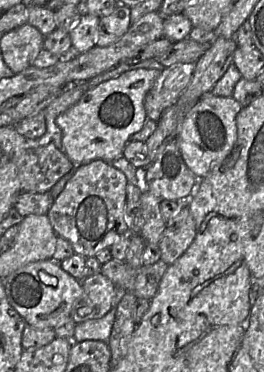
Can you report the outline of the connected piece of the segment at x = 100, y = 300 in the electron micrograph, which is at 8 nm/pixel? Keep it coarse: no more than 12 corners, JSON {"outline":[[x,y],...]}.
{"outline":[[101,273],[85,277],[71,311],[76,324],[103,317],[117,288]]}

